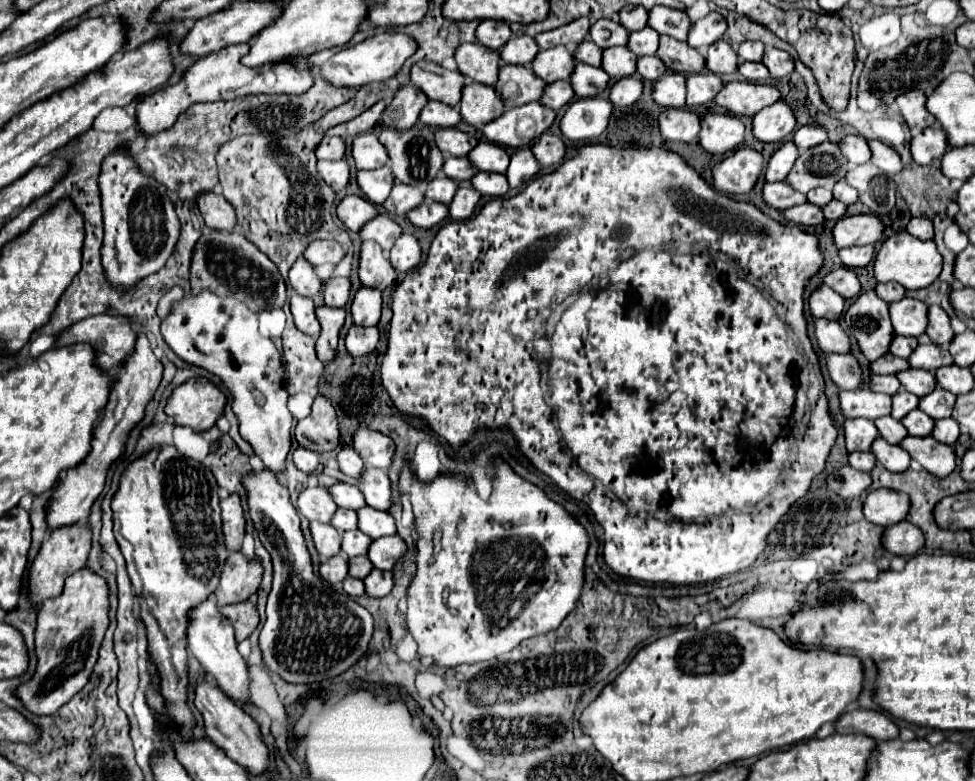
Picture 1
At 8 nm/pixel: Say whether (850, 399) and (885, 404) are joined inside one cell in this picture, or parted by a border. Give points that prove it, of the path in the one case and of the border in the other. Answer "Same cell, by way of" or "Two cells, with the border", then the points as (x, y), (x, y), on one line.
Same cell, by way of (868, 400)

